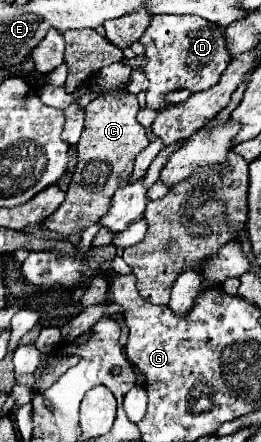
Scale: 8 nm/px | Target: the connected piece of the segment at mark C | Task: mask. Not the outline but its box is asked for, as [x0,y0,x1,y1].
[44,90,150,236]

